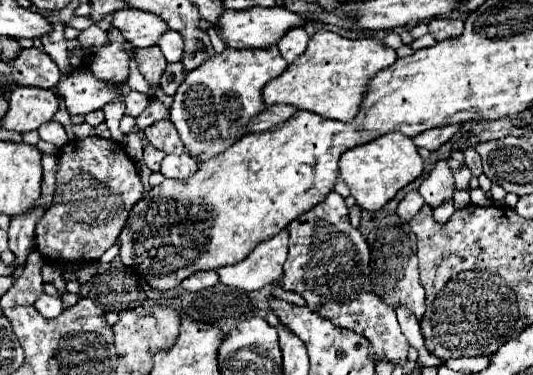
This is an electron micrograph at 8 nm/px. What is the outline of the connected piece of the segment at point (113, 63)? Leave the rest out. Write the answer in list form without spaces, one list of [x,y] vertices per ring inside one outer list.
[[[111,28],[107,34],[105,46],[101,46],[91,62],[87,62],[87,68],[93,72],[95,78],[121,84],[129,76],[129,56],[133,52],[133,46],[117,32],[117,28]]]

